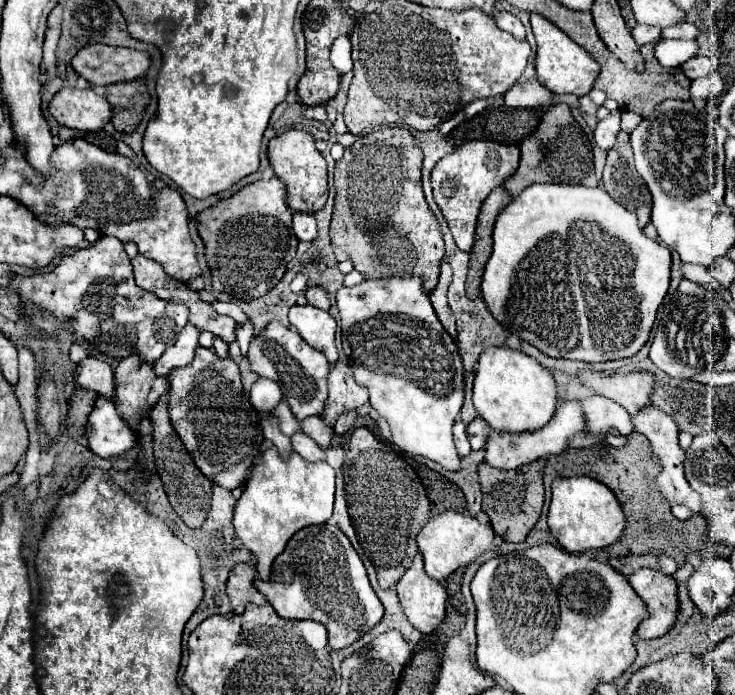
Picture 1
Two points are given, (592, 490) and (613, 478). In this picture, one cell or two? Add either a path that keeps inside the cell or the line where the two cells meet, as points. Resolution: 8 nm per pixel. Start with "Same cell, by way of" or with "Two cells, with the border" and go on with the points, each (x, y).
Two cells, with the border (558, 477), (589, 476), (608, 486), (616, 495), (617, 501), (621, 504), (621, 509), (624, 509), (626, 517), (626, 527), (620, 538)

